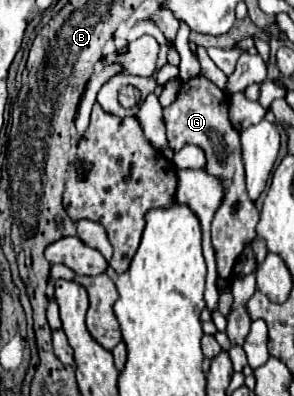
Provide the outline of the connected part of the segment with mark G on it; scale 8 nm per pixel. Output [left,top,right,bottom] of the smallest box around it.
[163,77,259,279]

